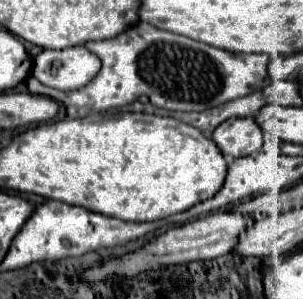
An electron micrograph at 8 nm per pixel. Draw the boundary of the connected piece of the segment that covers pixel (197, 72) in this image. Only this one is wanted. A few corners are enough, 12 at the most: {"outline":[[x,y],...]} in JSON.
{"outline":[[135,23],[85,45],[103,67],[77,91],[27,81],[69,117],[147,95],[205,111],[261,89],[267,53]]}

